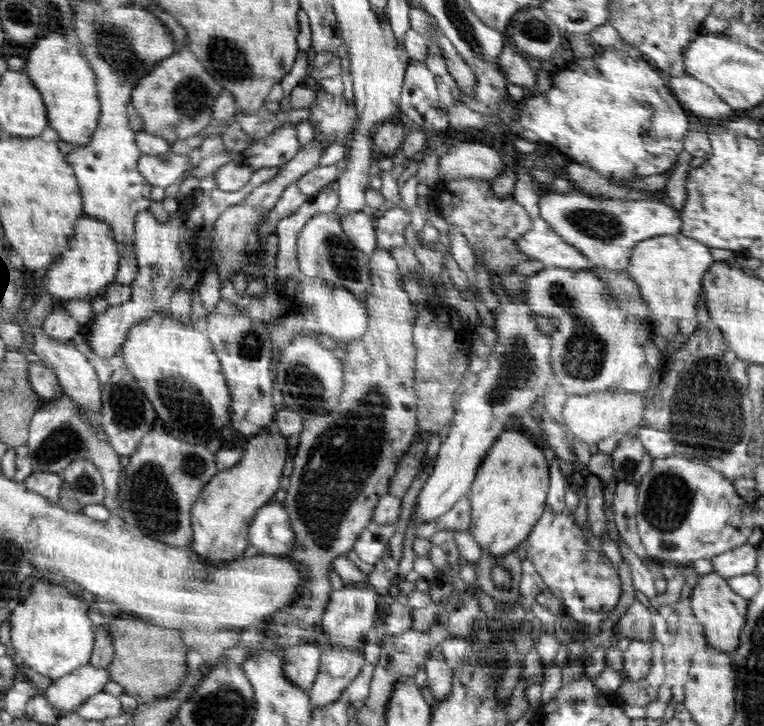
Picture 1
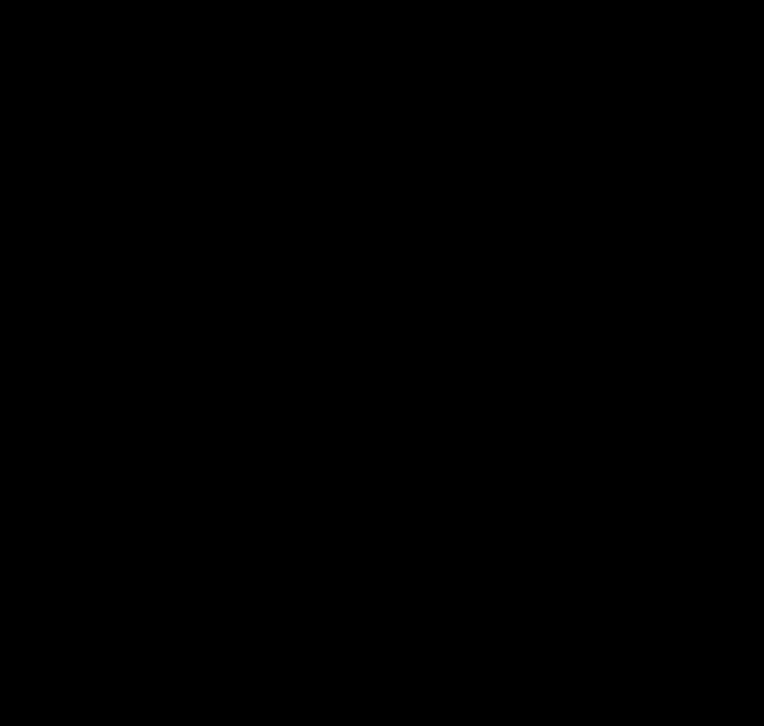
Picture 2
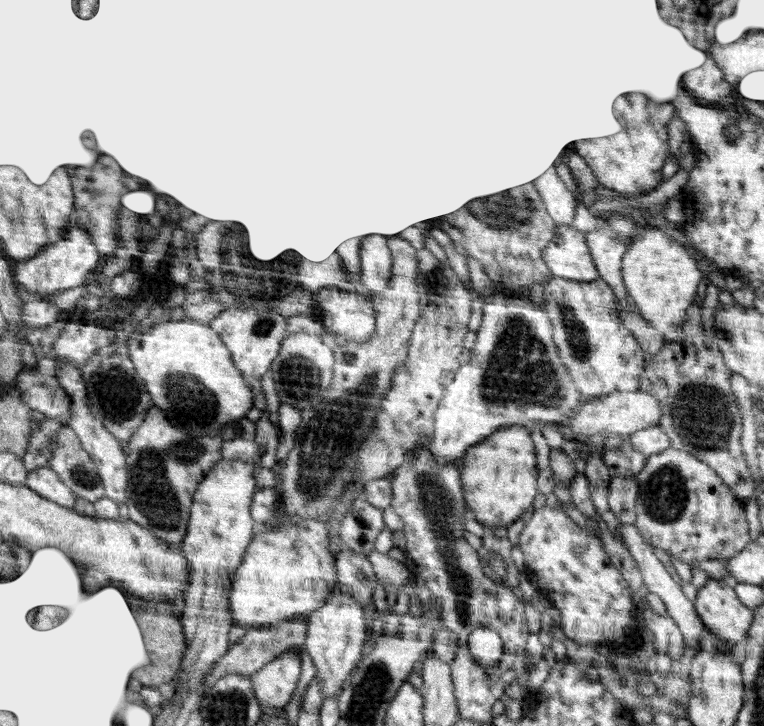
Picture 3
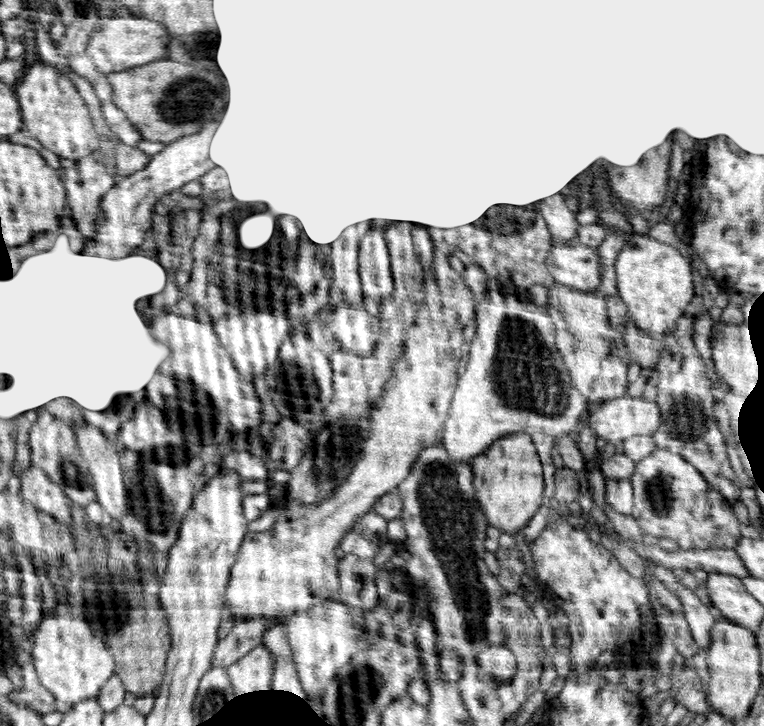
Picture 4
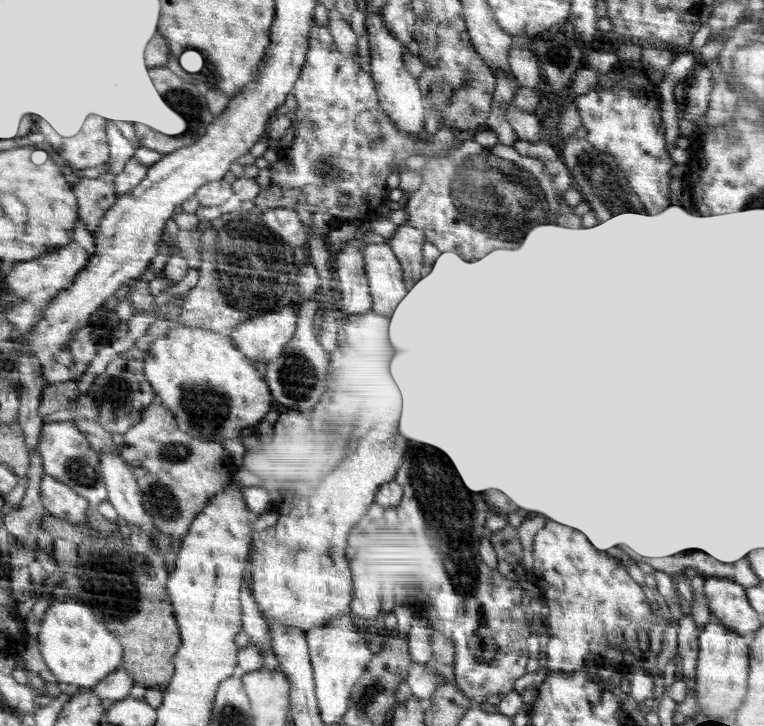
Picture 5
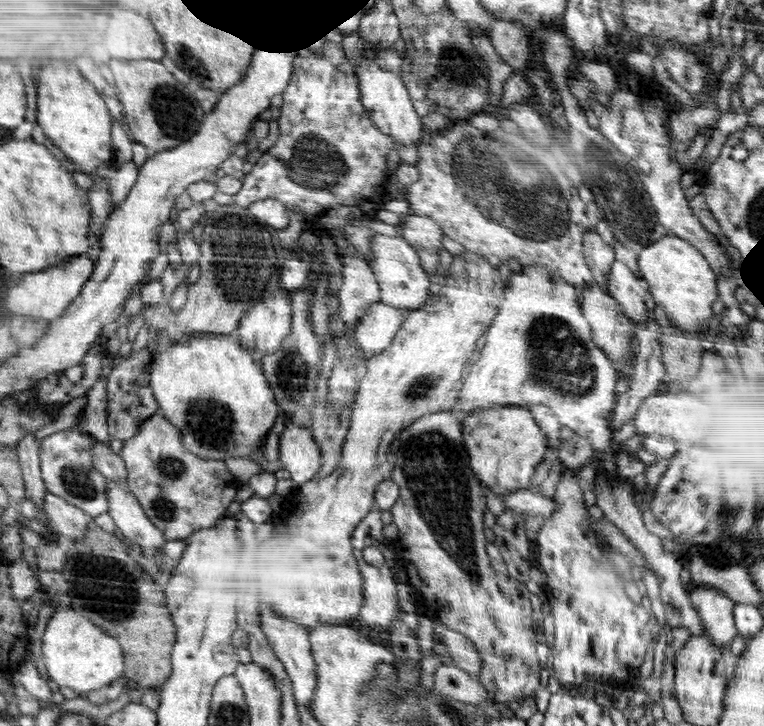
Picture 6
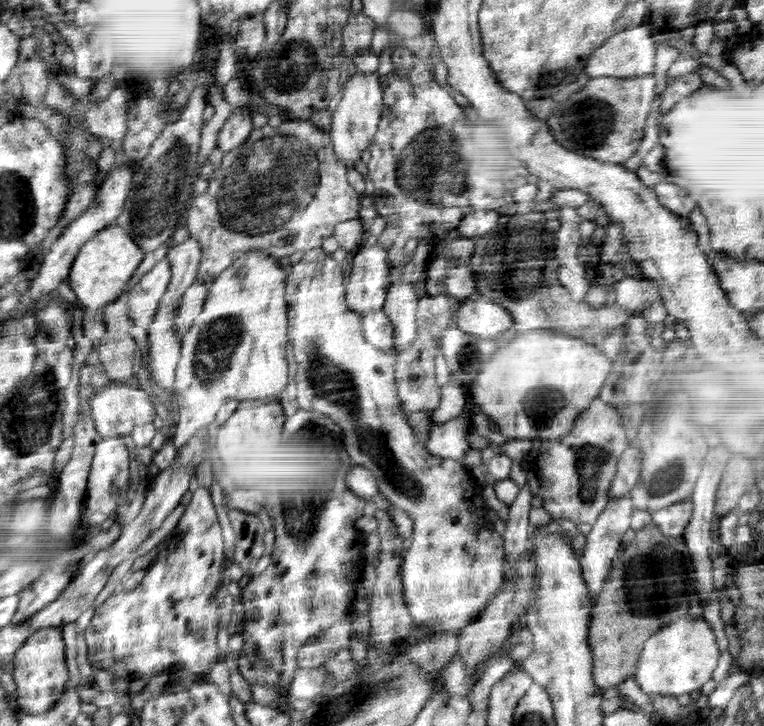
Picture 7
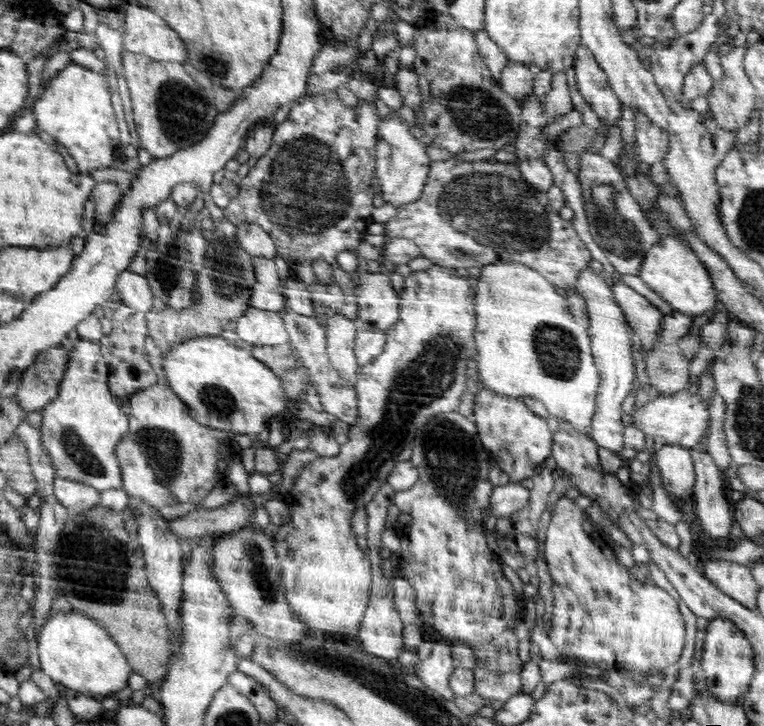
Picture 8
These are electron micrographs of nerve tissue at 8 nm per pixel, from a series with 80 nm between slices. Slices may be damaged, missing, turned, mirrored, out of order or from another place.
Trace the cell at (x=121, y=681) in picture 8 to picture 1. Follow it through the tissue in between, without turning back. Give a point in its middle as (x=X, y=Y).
(x=51, y=630)

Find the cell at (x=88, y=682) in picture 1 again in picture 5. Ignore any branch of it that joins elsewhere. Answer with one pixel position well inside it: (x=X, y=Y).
(x=77, y=721)

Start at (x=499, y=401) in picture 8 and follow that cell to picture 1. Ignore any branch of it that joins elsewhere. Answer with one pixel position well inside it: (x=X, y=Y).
(x=510, y=493)

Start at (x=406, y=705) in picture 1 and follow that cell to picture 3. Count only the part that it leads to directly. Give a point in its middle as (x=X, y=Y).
(x=404, y=725)

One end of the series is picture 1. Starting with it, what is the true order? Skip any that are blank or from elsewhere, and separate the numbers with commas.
1, 3, 4, 5, 6, 7, 8

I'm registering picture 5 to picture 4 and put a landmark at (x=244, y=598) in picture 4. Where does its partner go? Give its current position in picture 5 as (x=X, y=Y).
(x=258, y=605)

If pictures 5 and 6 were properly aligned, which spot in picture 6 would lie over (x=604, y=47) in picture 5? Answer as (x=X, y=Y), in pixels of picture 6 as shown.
(x=606, y=40)

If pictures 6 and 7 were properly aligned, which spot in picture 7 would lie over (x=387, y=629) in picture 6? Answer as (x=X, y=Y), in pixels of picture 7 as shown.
(x=390, y=628)

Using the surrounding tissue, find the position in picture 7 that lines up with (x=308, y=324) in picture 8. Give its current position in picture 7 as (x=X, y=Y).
(x=429, y=307)

